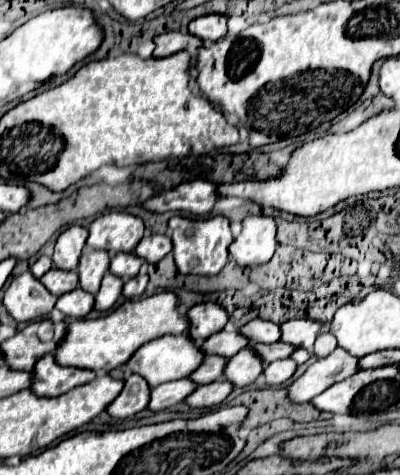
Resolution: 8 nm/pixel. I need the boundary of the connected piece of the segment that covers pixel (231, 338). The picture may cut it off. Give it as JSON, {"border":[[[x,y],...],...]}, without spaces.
{"border":[[[221,330],[221,332],[213,334],[213,336],[209,336],[209,338],[203,342],[201,350],[207,352],[207,354],[219,354],[219,356],[231,358],[231,356],[235,356],[239,350],[243,350],[247,344],[249,344],[249,338],[243,336],[243,334],[239,334],[237,330],[233,330],[233,332]]]}

